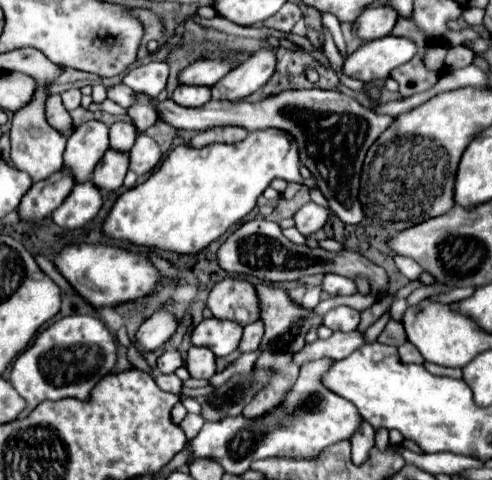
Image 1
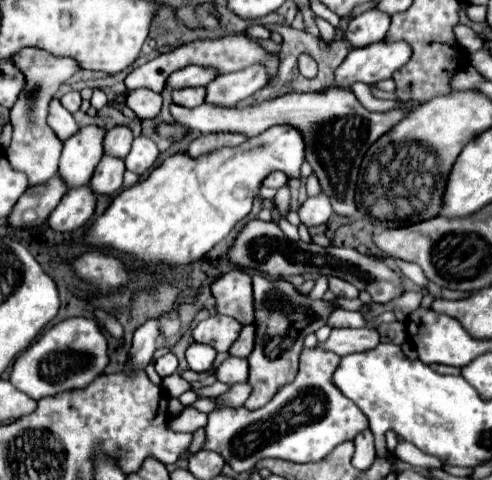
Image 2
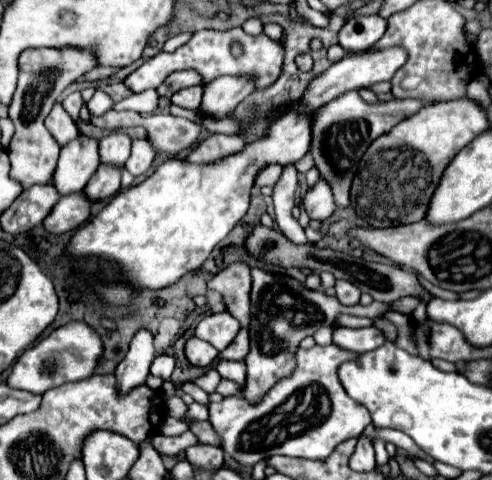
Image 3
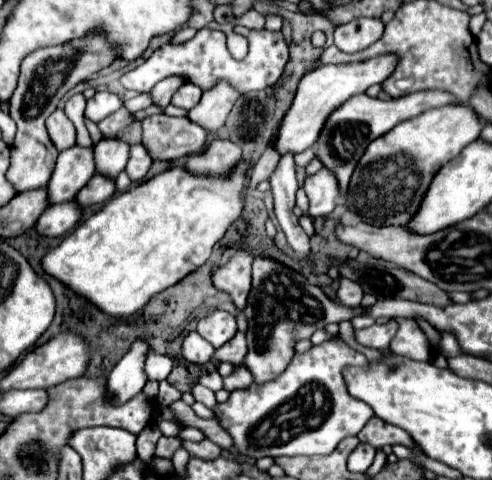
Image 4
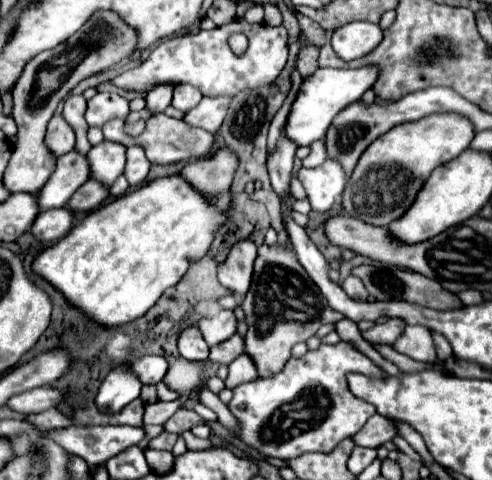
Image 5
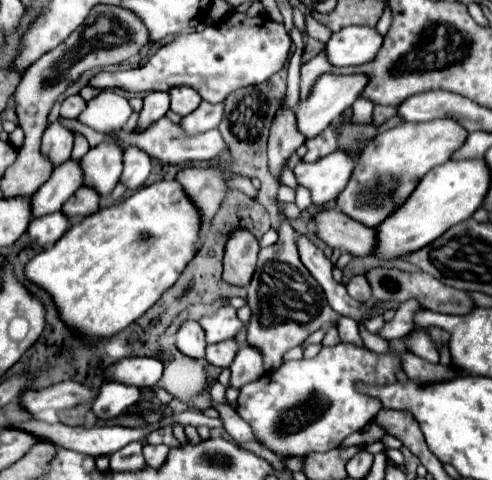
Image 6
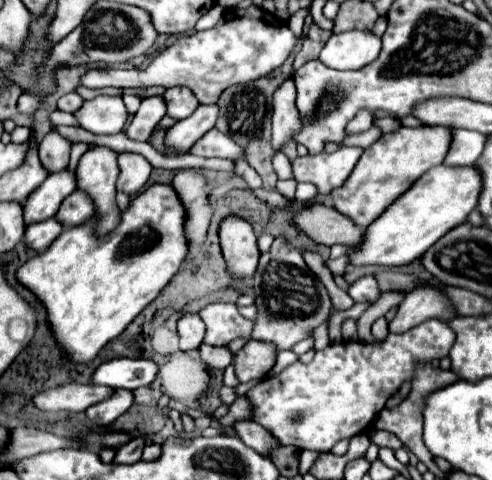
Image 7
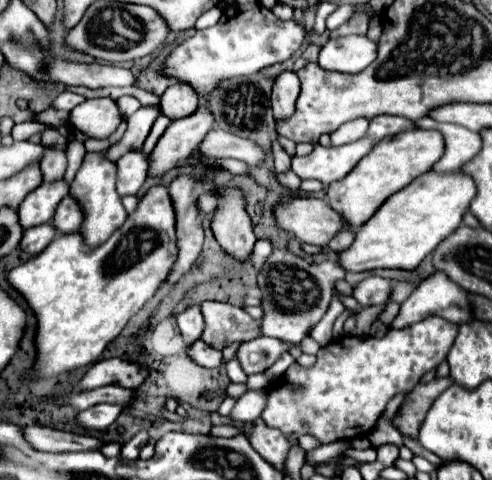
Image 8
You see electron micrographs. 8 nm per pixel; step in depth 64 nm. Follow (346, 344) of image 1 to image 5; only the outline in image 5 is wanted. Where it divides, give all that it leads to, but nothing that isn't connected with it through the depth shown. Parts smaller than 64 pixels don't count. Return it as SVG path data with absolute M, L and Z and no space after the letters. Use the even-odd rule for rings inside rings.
M390 318L388 322L374 324L370 330L362 332L362 338L364 338L368 344L394 344L396 338L402 334L404 326L406 326L404 320Z

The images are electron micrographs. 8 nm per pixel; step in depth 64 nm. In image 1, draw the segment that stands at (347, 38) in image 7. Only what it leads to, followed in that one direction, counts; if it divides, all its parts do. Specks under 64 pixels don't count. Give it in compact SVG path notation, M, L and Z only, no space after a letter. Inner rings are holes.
M372 6L366 8L354 22L356 36L362 40L376 40L388 36L398 22L398 12L392 6Z

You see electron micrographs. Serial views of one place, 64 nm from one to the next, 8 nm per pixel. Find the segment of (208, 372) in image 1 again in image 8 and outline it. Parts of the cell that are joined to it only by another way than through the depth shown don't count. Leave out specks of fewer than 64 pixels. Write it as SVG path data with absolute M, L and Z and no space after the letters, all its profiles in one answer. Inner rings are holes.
M198 306L186 308L182 314L176 316L178 328L182 332L182 340L186 346L192 346L196 340L200 340L202 330L204 330L204 318Z

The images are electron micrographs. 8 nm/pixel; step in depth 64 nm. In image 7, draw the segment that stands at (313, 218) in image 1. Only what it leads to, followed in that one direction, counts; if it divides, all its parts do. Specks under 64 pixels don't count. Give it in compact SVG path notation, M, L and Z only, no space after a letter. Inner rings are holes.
M340 146L336 152L322 152L316 156L296 158L292 162L296 182L310 182L318 188L320 196L330 194L340 188L356 166L362 148Z

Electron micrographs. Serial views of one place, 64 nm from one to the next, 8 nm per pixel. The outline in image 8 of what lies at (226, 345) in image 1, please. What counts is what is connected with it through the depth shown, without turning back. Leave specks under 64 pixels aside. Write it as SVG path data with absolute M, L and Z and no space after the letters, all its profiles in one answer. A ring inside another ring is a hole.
M204 302L202 316L206 322L202 340L216 350L230 342L246 342L260 336L260 320L250 318L242 308L226 302Z

